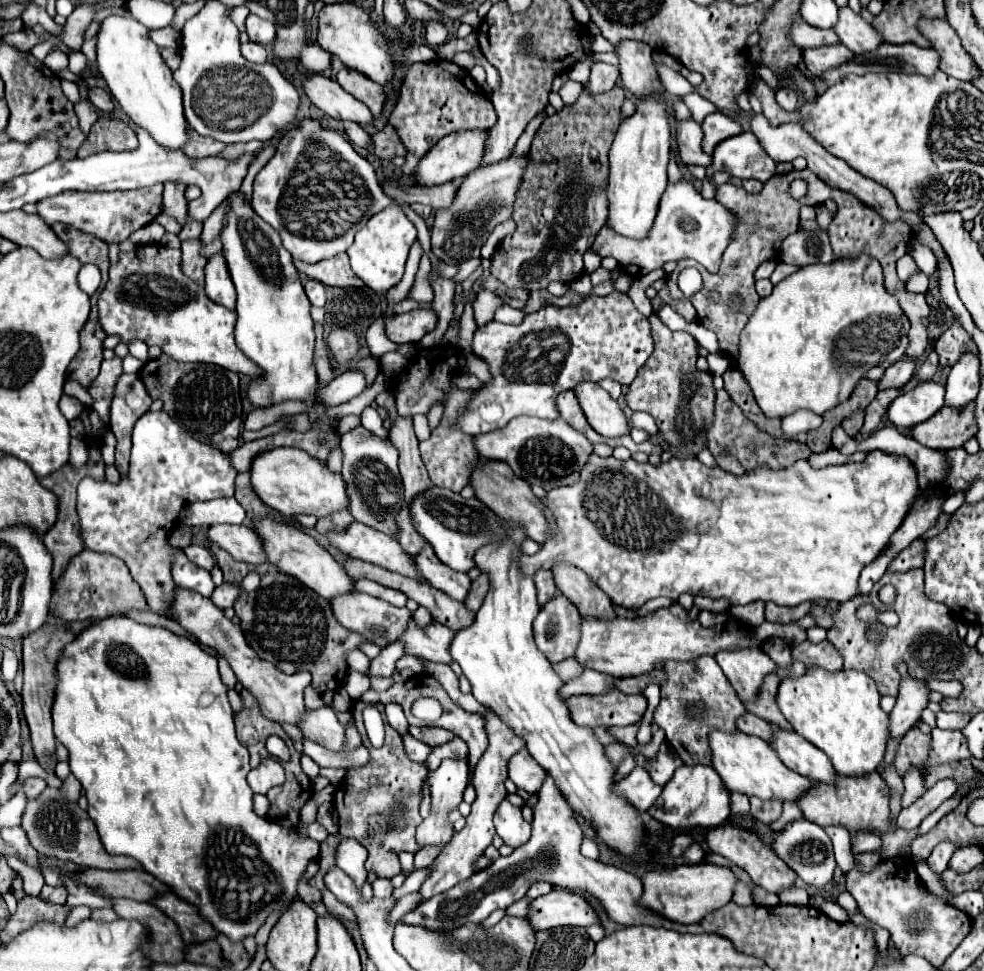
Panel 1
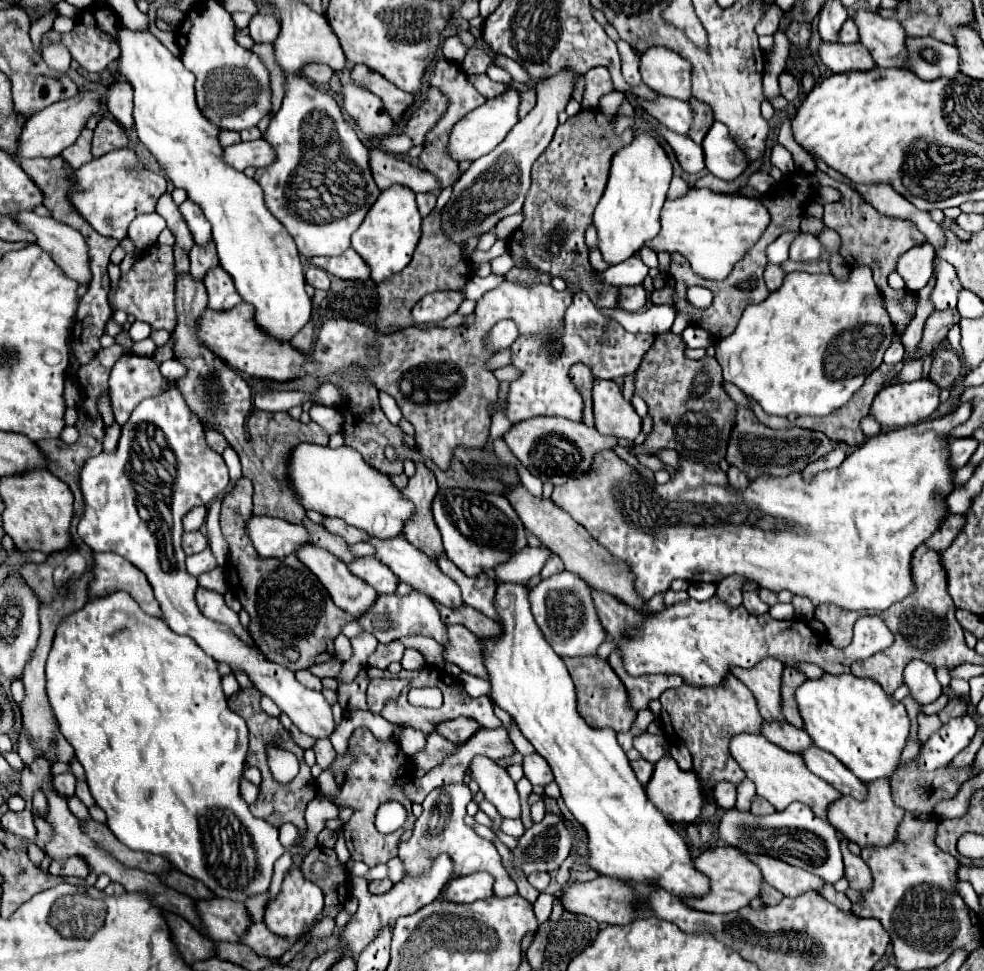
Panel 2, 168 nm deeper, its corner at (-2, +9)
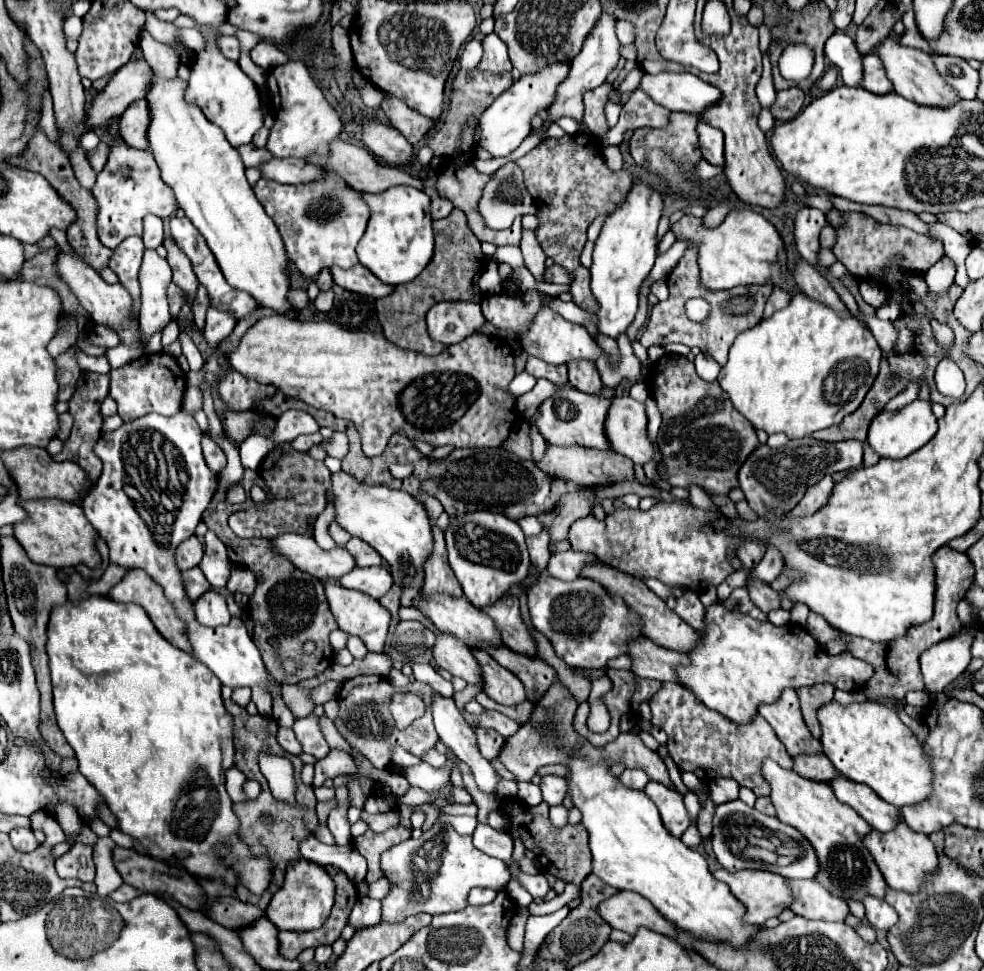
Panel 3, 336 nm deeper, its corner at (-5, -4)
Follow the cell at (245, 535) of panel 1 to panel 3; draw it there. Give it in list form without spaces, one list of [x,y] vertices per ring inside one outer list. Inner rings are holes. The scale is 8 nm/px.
[[[280,534],[274,538],[274,546],[276,552],[284,554],[296,568],[320,580],[340,580],[356,568],[356,560],[346,548],[336,546],[332,550],[324,550],[306,534]]]

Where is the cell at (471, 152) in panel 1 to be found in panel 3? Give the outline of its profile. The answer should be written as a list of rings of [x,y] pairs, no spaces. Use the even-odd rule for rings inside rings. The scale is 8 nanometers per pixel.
[[[556,62],[556,66],[548,66],[548,70],[540,70],[540,74],[524,74],[508,90],[504,90],[480,118],[482,138],[478,140],[478,148],[488,150],[496,158],[514,152],[522,144],[522,140],[532,132],[532,118],[554,102],[556,88],[560,86],[560,82],[564,82],[568,70],[570,62]]]

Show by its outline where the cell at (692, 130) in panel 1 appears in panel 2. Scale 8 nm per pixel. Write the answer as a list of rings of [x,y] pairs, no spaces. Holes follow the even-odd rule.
[[[661,95],[657,101],[649,103],[639,99],[641,107],[655,117],[661,125],[665,125],[667,129],[679,133],[679,135],[687,135],[691,125],[693,125],[693,109],[687,101],[677,101],[673,97],[665,97]]]

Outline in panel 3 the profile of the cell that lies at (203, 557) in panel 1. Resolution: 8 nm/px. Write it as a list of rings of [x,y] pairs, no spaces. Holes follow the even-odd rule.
[[[196,536],[180,542],[180,546],[176,548],[176,564],[180,570],[188,570],[192,566],[198,566],[202,556],[204,556],[204,548]]]

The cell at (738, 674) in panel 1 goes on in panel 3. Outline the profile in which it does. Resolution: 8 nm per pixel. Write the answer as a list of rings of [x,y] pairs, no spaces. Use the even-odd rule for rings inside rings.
[[[786,688],[776,704],[760,706],[760,716],[764,716],[766,722],[774,728],[776,736],[786,746],[790,756],[822,752],[820,740],[812,738],[812,734],[808,734],[808,726],[804,726],[796,690]]]

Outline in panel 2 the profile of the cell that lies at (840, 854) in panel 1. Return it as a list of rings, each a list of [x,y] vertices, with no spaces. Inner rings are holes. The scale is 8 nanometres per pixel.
[[[843,837],[841,839],[841,851],[843,851],[843,861],[845,861],[845,877],[849,879],[849,887],[853,891],[863,893],[871,887],[871,871],[859,855],[853,855],[849,851],[847,845],[849,845],[849,841]]]

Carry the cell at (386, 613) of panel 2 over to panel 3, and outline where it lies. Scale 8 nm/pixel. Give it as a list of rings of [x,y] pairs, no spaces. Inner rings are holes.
[[[438,634],[436,646],[434,646],[434,660],[440,668],[448,670],[452,676],[466,680],[468,684],[474,684],[482,690],[482,678],[480,678],[480,664],[476,658],[472,658],[472,650],[464,646],[460,640],[452,638],[450,634]]]

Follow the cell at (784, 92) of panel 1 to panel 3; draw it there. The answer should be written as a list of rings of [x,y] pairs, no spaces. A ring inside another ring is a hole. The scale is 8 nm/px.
[[[788,88],[780,90],[776,94],[776,102],[770,106],[770,112],[776,120],[786,122],[792,120],[804,106],[804,92],[800,88]]]

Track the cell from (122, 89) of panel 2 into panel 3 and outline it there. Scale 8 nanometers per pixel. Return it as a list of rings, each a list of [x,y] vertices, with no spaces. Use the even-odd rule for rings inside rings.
[[[136,100],[130,108],[120,116],[120,132],[122,138],[136,148],[148,148],[148,102]]]

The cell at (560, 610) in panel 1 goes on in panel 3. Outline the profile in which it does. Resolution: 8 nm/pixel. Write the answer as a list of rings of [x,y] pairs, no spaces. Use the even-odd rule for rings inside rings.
[[[546,570],[528,588],[528,608],[534,628],[554,646],[556,654],[572,668],[604,668],[608,660],[628,654],[628,638],[640,638],[642,620],[620,596],[610,594],[590,578],[560,582]]]

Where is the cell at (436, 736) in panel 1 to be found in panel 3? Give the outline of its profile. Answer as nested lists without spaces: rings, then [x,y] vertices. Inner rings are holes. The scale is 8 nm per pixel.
[[[476,728],[476,738],[478,738],[480,752],[486,760],[498,758],[498,754],[506,742],[506,738],[500,738],[500,734],[496,734],[496,730],[486,730],[486,728]]]

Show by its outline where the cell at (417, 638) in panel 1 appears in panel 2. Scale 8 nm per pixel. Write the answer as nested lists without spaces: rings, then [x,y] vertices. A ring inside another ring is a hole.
[[[447,625],[447,635],[449,635],[449,641],[443,649],[445,661],[455,663],[465,673],[485,679],[487,673],[481,657],[481,647],[477,645],[479,643],[477,637],[463,625]]]

